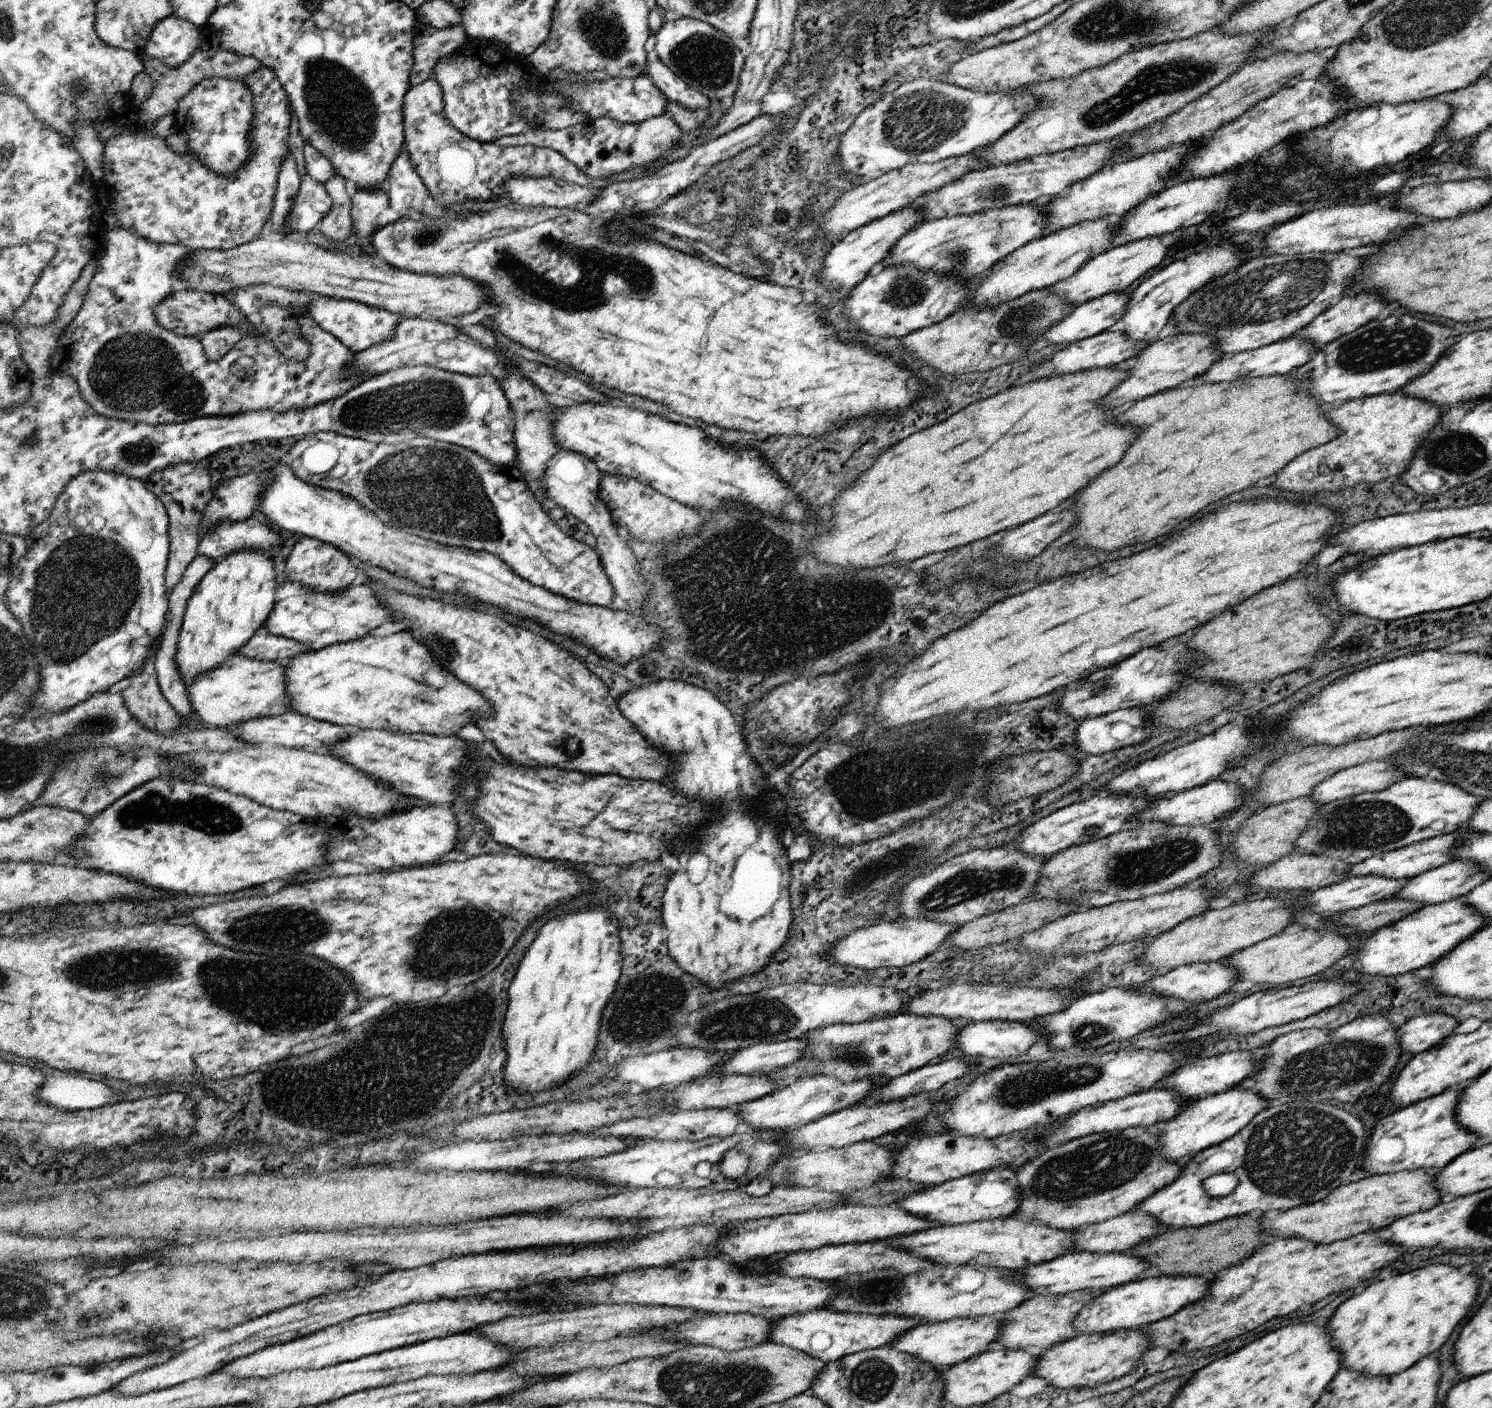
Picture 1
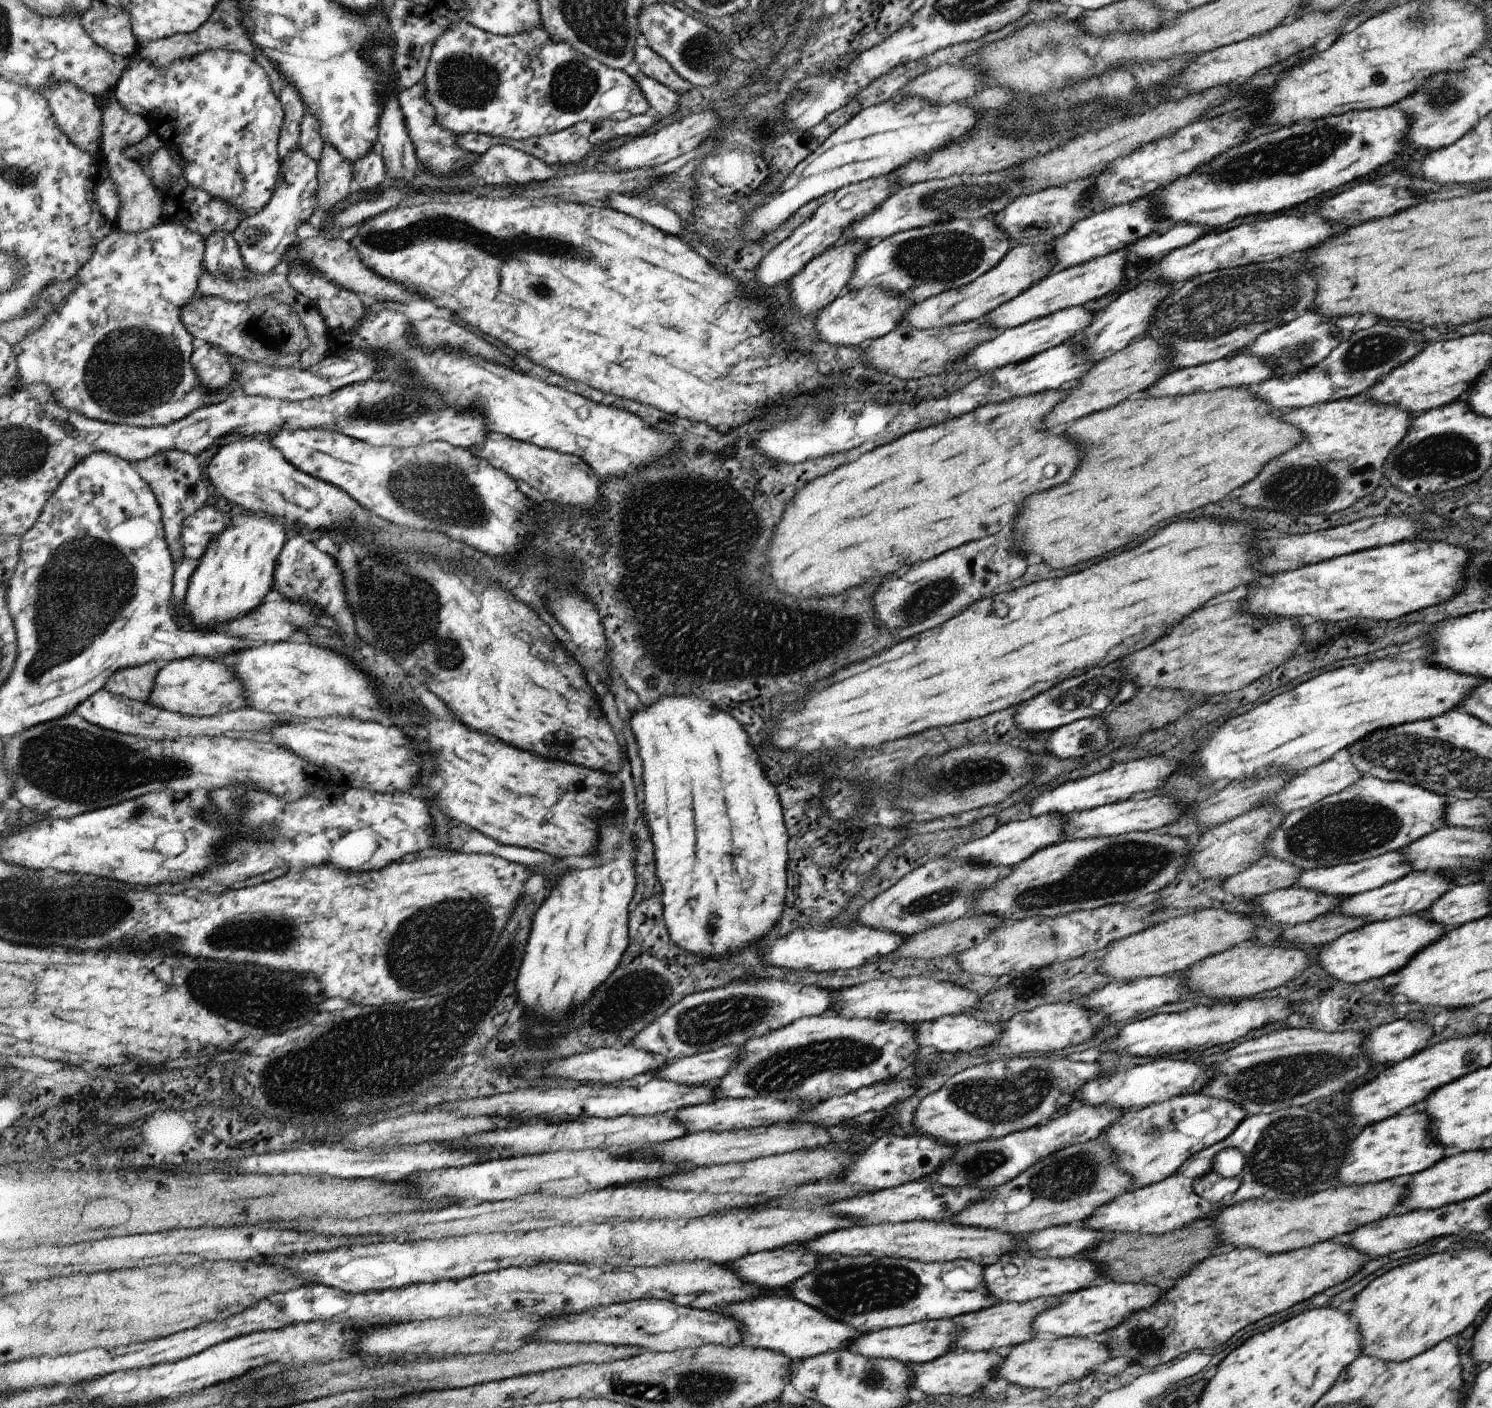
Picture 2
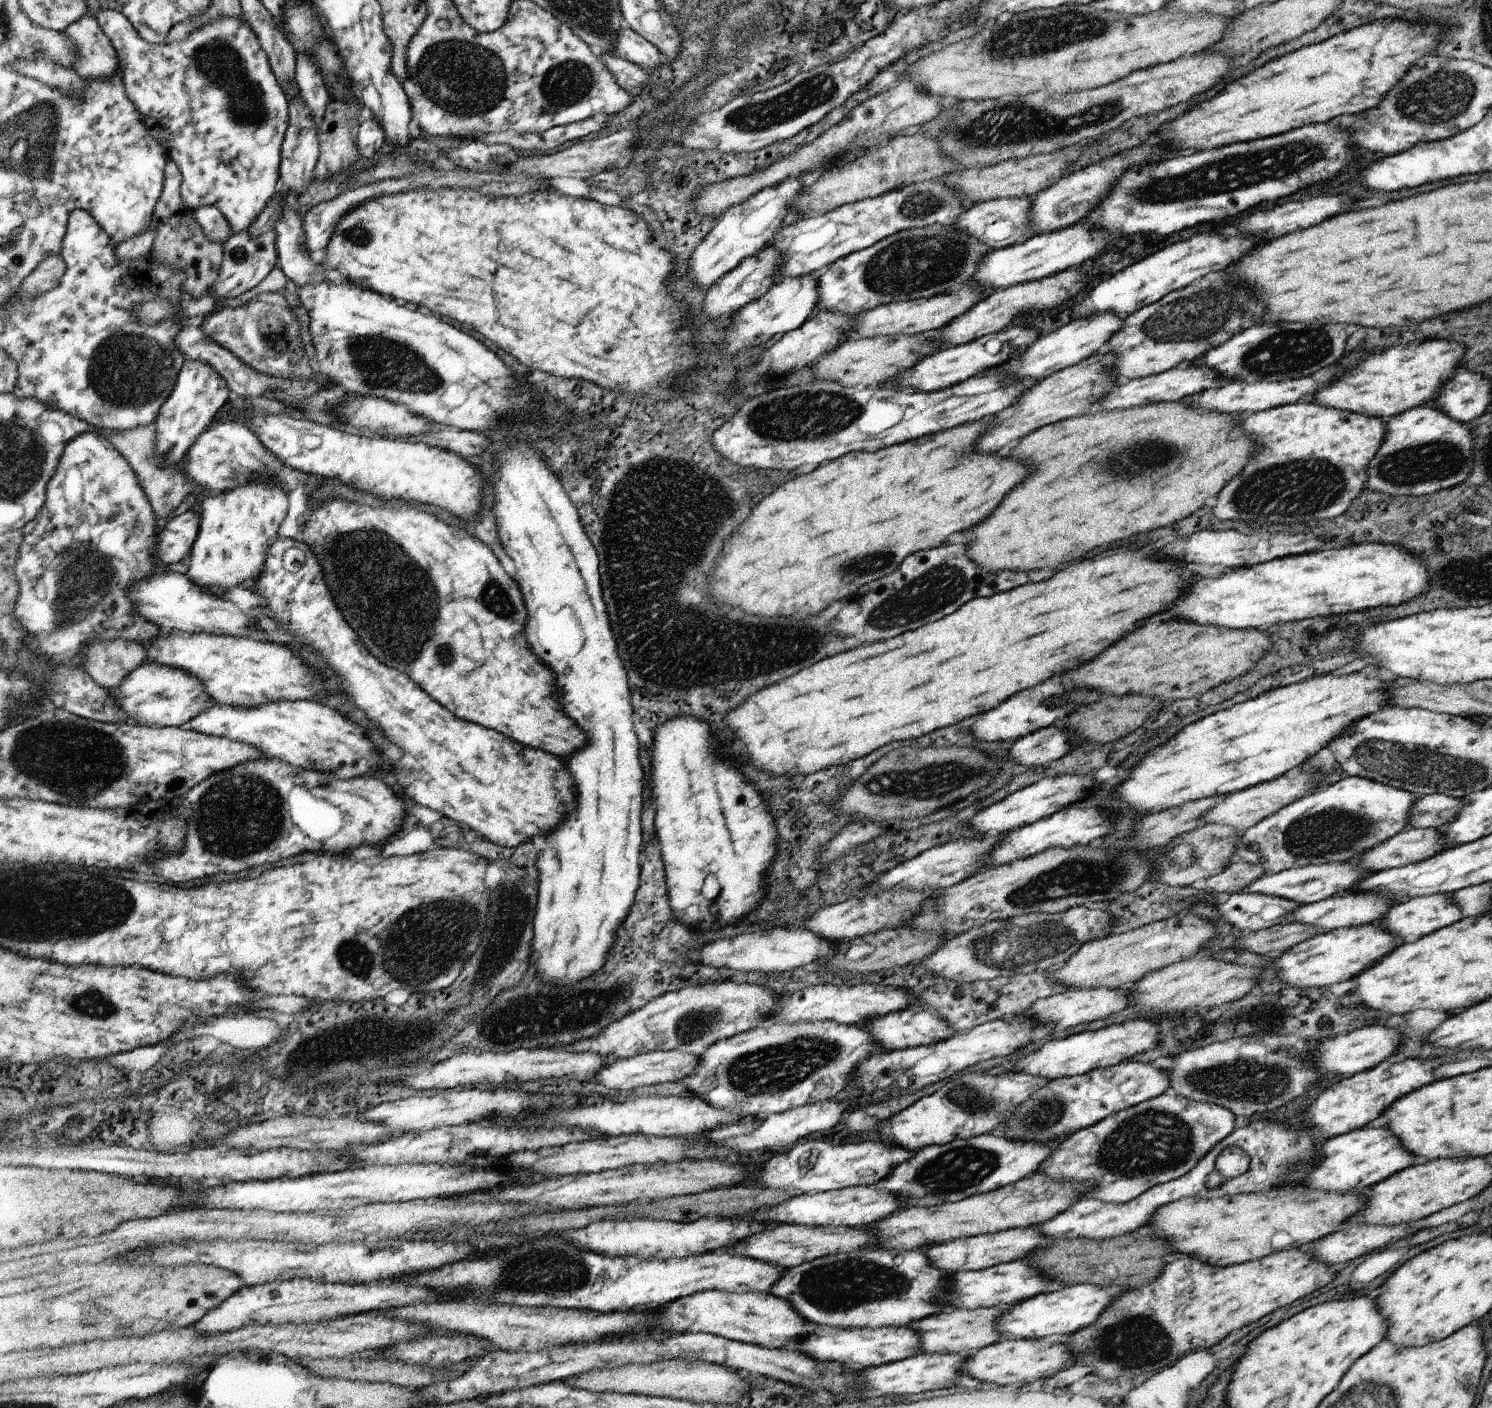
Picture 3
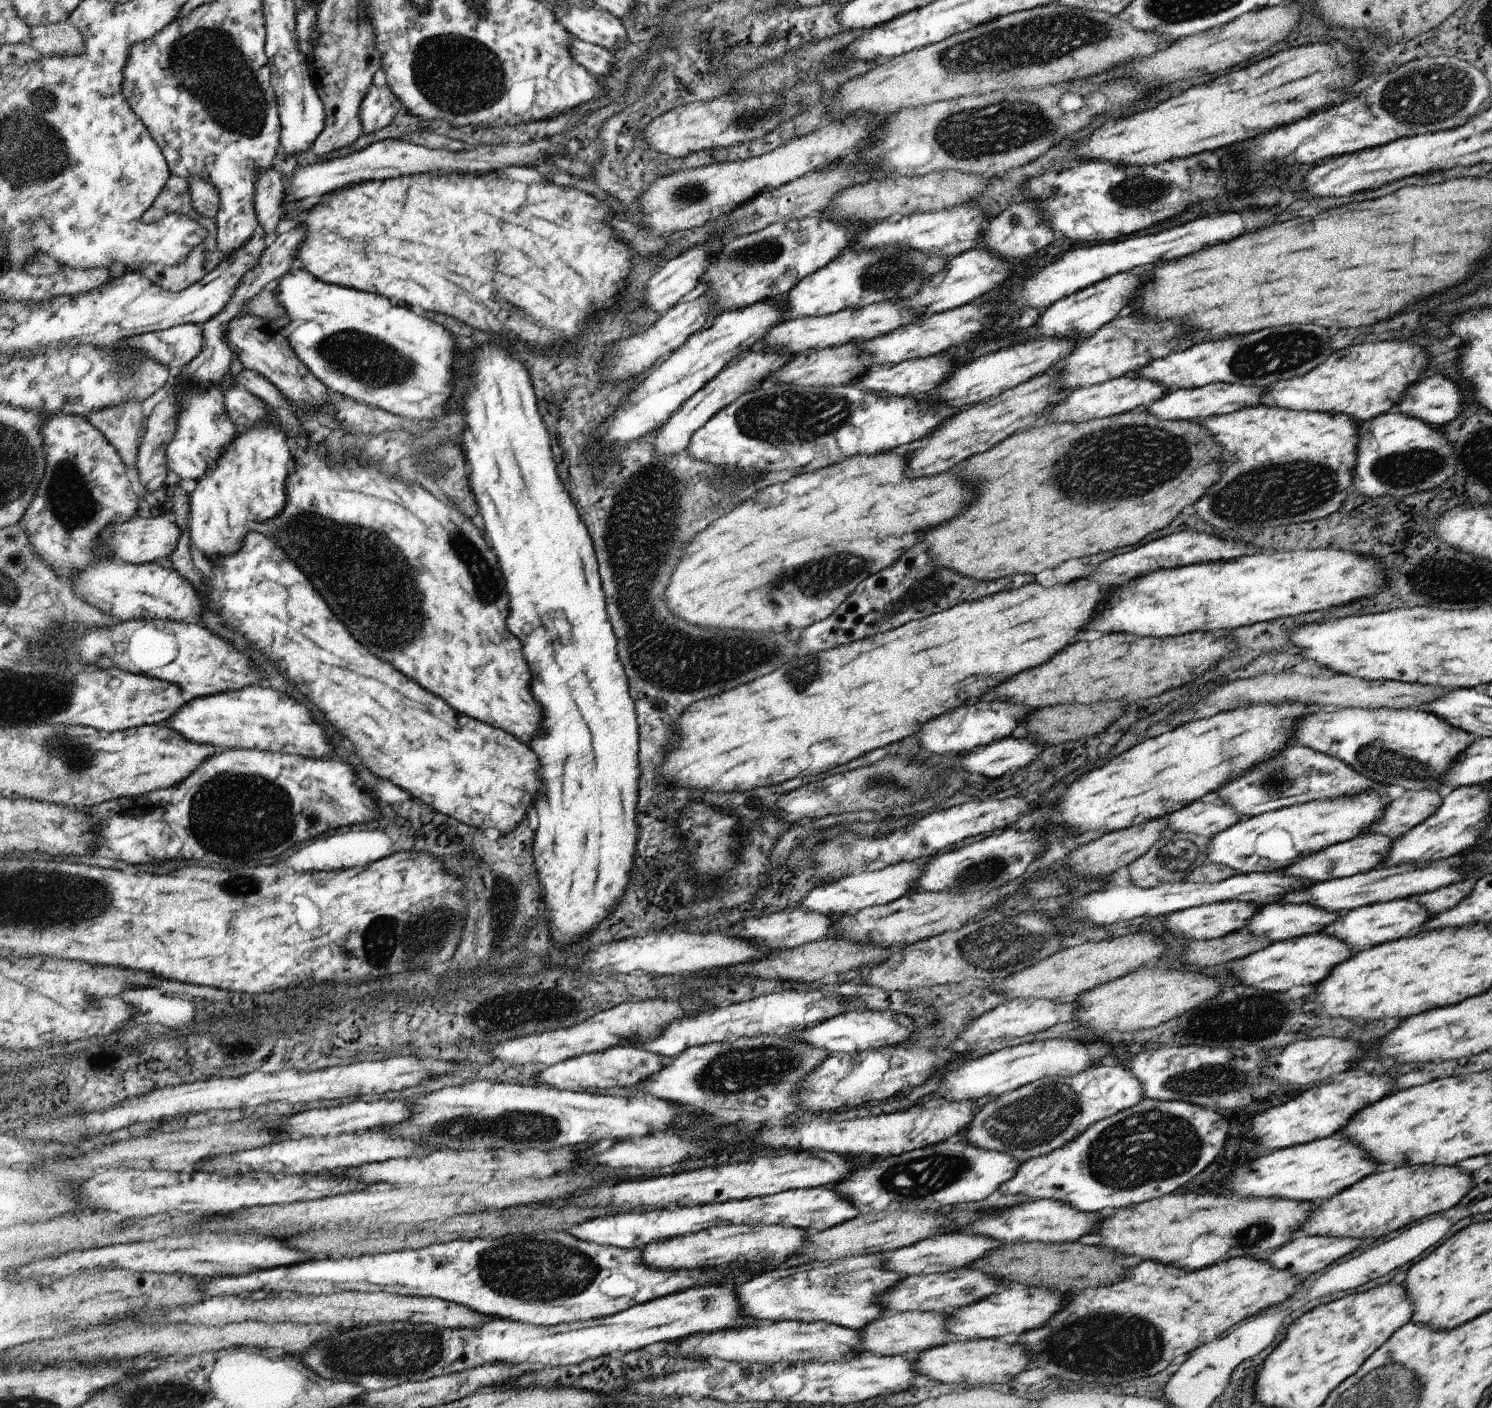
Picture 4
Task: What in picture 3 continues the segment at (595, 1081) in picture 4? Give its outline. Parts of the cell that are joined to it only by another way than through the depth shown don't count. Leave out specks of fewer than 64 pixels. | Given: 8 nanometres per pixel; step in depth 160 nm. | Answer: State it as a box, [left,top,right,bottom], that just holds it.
[591,1051,698,1094]

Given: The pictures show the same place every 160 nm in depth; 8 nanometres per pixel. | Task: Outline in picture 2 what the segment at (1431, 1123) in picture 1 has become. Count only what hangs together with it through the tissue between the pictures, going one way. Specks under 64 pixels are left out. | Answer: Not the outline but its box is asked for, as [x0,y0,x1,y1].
[1337,1108,1450,1186]

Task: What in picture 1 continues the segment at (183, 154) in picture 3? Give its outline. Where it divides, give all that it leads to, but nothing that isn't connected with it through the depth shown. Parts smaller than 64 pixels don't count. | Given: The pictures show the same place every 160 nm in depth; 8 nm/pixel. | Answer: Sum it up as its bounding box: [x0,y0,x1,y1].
[175,76,254,176]

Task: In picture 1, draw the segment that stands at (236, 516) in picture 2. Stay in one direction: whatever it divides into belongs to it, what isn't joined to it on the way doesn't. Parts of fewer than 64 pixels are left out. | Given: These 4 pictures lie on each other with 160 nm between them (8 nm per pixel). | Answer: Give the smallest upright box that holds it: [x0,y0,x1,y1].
[177,550,275,683]

